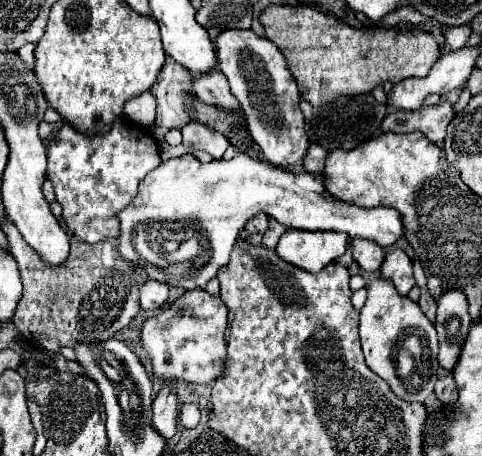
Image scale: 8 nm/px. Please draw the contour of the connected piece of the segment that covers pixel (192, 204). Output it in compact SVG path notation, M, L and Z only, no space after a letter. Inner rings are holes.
M185 154L149 172L139 184L139 194L133 202L117 212L121 224L117 250L123 260L147 266L133 250L135 226L149 220L177 222L181 224L177 228L177 286L183 290L205 288L217 276L217 270L229 262L233 242L245 222L259 212L265 212L287 228L345 232L351 238L375 240L383 248L395 244L405 234L403 216L397 210L359 208L335 200L321 184L319 174L287 172L243 154L237 154L233 160L213 160L209 164L199 162L193 154Z

